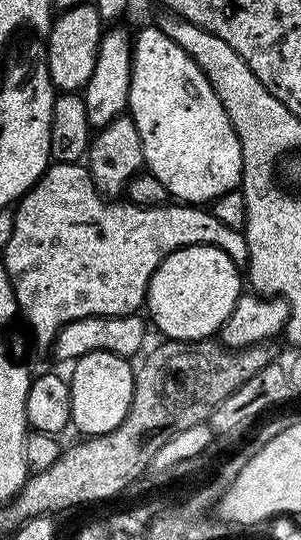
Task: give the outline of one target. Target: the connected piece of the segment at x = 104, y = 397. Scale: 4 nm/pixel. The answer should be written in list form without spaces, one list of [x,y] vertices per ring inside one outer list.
[[[93,352],[73,361],[74,373],[68,376],[70,419],[73,427],[82,431],[83,437],[103,436],[124,422],[134,397],[135,369],[132,364],[130,368],[130,364],[129,359],[111,352]]]

